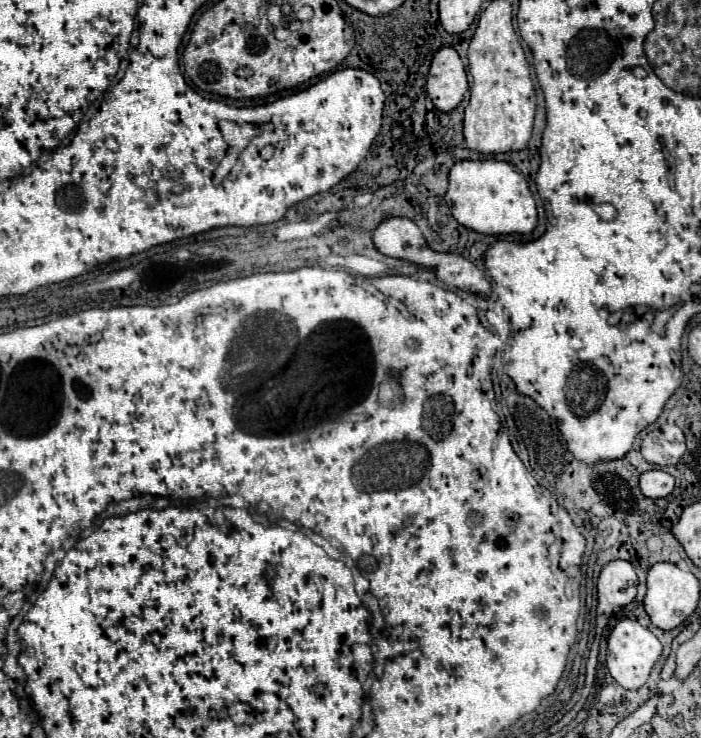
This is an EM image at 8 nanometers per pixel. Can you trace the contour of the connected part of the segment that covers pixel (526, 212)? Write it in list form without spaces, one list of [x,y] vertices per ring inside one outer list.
[[[501,160],[457,162],[449,172],[449,190],[445,200],[459,224],[487,236],[529,234],[537,226],[537,206],[527,180]]]

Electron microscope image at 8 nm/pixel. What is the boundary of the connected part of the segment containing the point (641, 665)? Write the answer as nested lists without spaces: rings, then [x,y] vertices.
[[[623,618],[623,620],[617,622],[617,626],[609,634],[609,646],[607,646],[607,668],[609,668],[609,674],[623,688],[637,690],[647,682],[655,662],[661,658],[661,652],[663,652],[663,646],[661,646],[657,636],[649,628],[643,628],[633,618]]]

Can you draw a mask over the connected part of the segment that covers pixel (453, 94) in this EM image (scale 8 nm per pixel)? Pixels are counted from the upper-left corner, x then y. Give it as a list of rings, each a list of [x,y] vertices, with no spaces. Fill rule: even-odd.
[[[441,48],[431,62],[427,74],[427,94],[435,108],[453,112],[467,92],[467,72],[453,48]]]

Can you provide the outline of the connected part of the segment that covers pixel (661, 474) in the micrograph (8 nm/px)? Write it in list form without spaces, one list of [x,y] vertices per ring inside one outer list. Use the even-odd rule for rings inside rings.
[[[649,470],[641,474],[641,492],[649,498],[663,498],[669,496],[673,492],[675,486],[675,478],[671,474],[667,474],[665,470]]]

